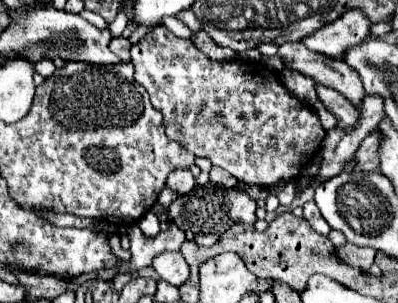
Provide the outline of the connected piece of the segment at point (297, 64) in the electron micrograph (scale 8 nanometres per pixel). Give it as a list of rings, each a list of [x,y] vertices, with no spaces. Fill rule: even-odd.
[[[301,41],[281,45],[277,55],[283,59],[287,69],[299,71],[301,75],[313,79],[315,83],[339,91],[353,105],[361,103],[363,85],[359,85],[359,77],[355,77],[355,73],[351,73],[351,69],[347,69],[347,65],[343,65],[341,59],[311,53]]]

